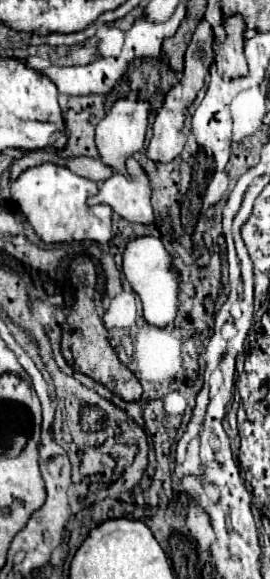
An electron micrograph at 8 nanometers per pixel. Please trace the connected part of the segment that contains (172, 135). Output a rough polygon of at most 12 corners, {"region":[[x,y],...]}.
{"region":[[203,19],[187,47],[183,77],[165,95],[147,157],[167,163],[183,151],[185,113],[213,63]]}

